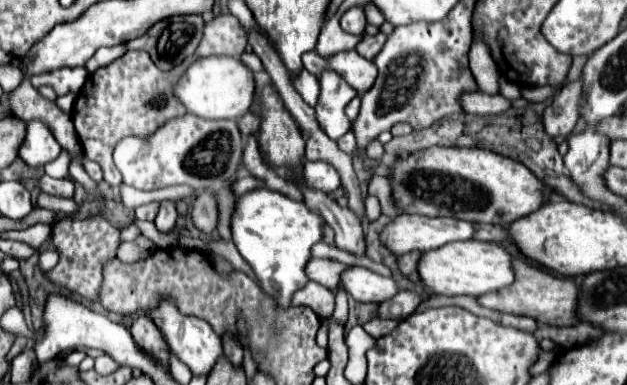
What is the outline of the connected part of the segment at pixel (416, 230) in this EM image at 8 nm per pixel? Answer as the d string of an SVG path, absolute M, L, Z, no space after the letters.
M400 215L382 231L382 241L394 255L404 255L414 249L430 251L450 241L472 239L474 233L474 223L454 217Z

